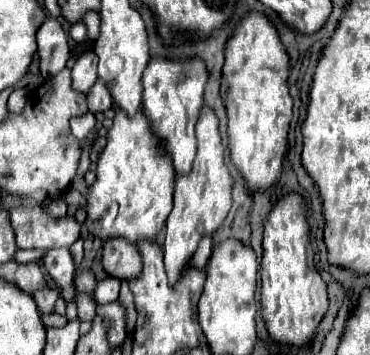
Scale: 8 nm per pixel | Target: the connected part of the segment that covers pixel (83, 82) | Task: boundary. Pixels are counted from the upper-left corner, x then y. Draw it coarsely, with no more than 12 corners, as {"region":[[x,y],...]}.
{"region":[[92,49],[76,55],[72,85],[88,93],[98,77]]}

